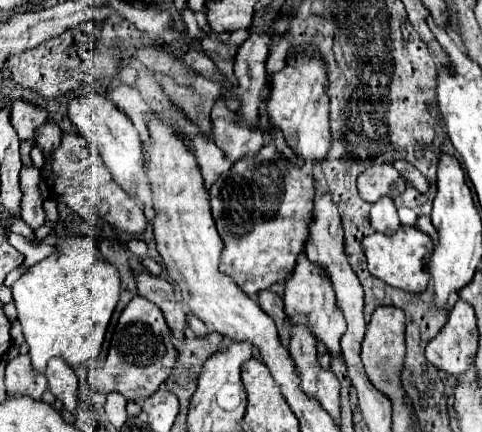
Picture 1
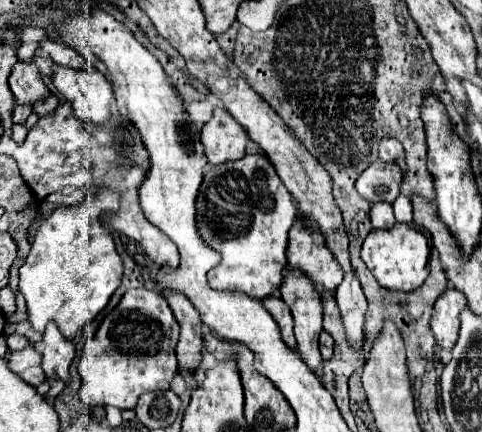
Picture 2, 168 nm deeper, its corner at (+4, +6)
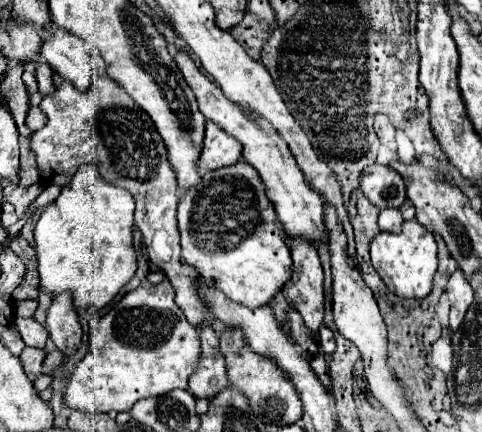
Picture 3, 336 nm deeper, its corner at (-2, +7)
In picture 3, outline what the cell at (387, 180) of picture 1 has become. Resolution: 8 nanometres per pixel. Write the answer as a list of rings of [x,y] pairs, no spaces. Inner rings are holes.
[[[372,164],[362,172],[360,188],[366,198],[378,208],[400,208],[406,200],[402,176],[382,164]]]

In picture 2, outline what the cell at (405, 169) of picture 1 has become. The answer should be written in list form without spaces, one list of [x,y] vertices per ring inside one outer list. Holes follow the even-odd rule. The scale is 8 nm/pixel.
[[[384,137],[382,141],[380,141],[380,159],[382,161],[394,161],[398,155],[404,155],[404,147],[402,147],[402,143],[398,141],[398,139],[388,139],[388,137]]]

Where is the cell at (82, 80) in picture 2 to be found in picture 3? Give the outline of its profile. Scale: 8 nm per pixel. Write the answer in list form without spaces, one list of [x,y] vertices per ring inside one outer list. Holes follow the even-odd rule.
[[[48,26],[48,32],[50,38],[44,42],[44,48],[40,48],[40,54],[62,80],[72,82],[80,92],[88,92],[92,76],[100,72],[100,68],[88,56],[86,44],[58,28]]]

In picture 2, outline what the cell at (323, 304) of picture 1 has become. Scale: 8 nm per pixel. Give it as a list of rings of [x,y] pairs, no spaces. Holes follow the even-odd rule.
[[[298,217],[290,229],[286,257],[288,269],[302,269],[320,291],[334,291],[342,283],[338,261],[334,261],[334,255],[326,249],[322,237],[306,229],[306,221],[302,221],[302,217]]]

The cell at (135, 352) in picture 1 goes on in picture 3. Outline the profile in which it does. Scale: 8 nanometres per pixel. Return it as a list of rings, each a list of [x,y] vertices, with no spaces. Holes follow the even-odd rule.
[[[168,280],[154,288],[140,286],[128,292],[110,308],[106,316],[100,318],[98,326],[90,332],[90,344],[90,352],[76,366],[64,394],[64,402],[68,406],[86,412],[130,412],[132,406],[142,398],[160,396],[176,388],[188,390],[188,376],[194,372],[200,356],[198,330],[188,324],[186,316],[176,306],[174,288],[172,284],[168,284]]]

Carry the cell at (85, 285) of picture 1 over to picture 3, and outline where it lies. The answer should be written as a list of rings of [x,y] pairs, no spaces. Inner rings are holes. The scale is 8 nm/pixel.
[[[84,164],[78,168],[76,176],[70,180],[68,186],[62,188],[56,202],[46,206],[40,220],[34,226],[34,248],[38,256],[38,272],[40,284],[38,290],[56,298],[60,292],[70,292],[76,310],[88,308],[104,308],[114,300],[122,286],[136,272],[136,252],[132,246],[132,220],[134,216],[134,198],[126,188],[118,188],[108,184],[92,164]]]

